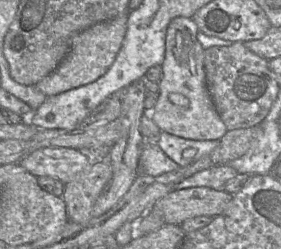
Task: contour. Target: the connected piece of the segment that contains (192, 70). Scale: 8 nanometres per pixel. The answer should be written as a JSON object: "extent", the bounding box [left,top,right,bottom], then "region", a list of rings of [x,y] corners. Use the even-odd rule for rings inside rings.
{"extent":[145,17,228,140],"region":[[[176,17],[170,21],[167,27],[167,31],[166,31],[165,58],[161,65],[163,69],[163,77],[161,81],[159,82],[159,93],[158,93],[157,103],[152,110],[145,109],[145,111],[151,111],[151,119],[159,127],[161,132],[167,132],[169,134],[173,134],[185,139],[192,139],[192,140],[220,140],[226,134],[228,129],[226,125],[224,124],[223,120],[221,119],[220,115],[218,114],[216,107],[214,105],[214,102],[207,88],[206,72],[205,72],[205,66],[204,66],[204,50],[205,49],[202,47],[201,43],[197,39],[198,32],[199,32],[199,29],[192,18]]]}

